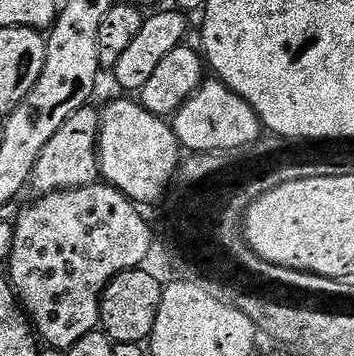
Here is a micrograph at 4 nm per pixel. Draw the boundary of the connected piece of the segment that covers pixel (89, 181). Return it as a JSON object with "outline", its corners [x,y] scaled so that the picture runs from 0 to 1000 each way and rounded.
{"outline":[[[246,295],[209,315],[209,326],[198,326],[198,337],[186,337],[186,348],[175,348],[175,360],[153,371],[141,404],[119,416],[119,438],[107,438],[107,461],[96,461],[85,514],[88,531],[102,531],[105,548],[257,522],[285,497],[277,402],[288,320],[280,306],[260,306],[257,295]]]}

